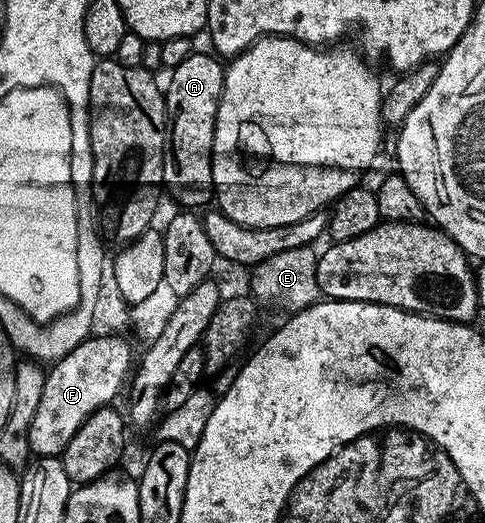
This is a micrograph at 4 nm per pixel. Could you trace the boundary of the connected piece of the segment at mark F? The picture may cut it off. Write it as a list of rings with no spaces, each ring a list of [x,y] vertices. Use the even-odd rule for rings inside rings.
[[[119,335],[88,336],[79,346],[57,359],[52,368],[45,371],[40,404],[32,418],[28,440],[35,455],[43,458],[60,456],[68,448],[72,436],[92,416],[92,412],[111,405],[118,393],[123,393],[132,374],[130,346]]]

